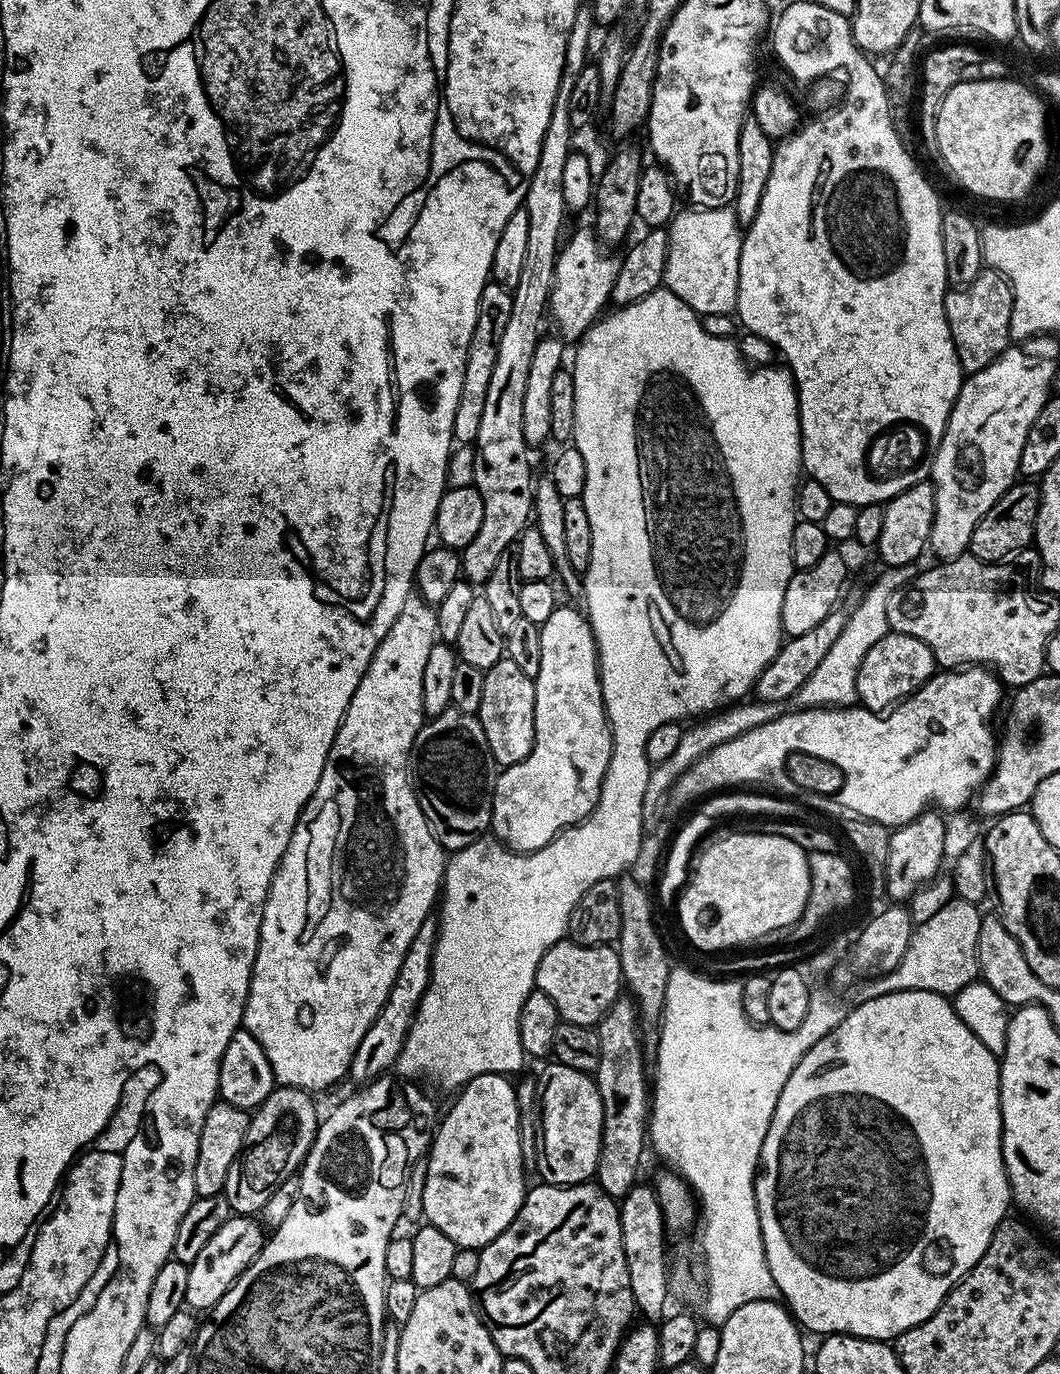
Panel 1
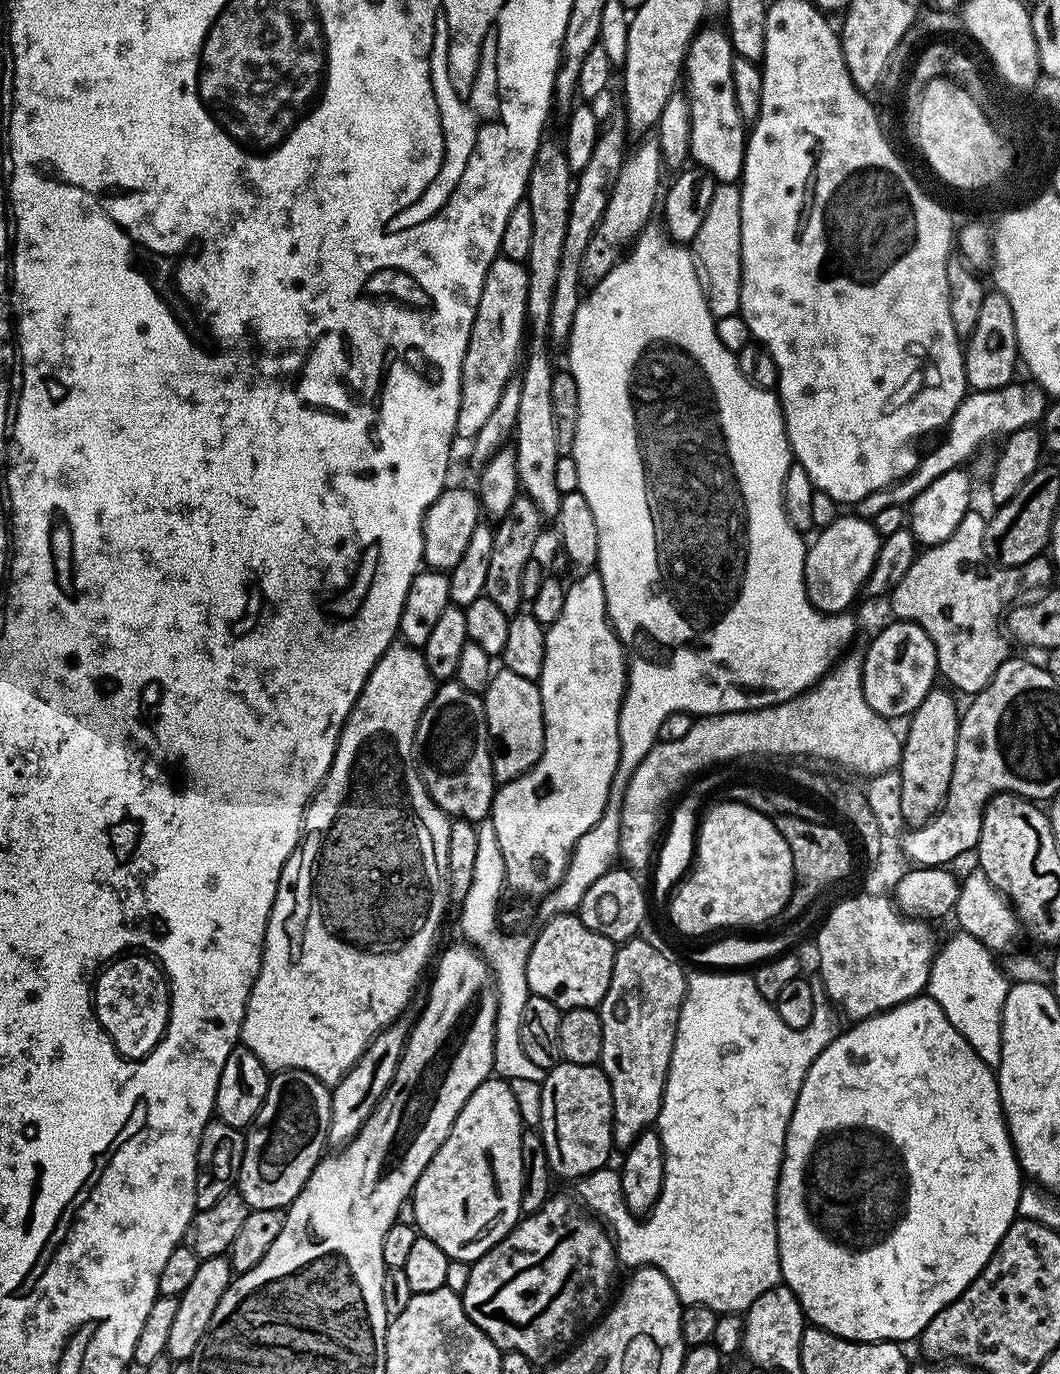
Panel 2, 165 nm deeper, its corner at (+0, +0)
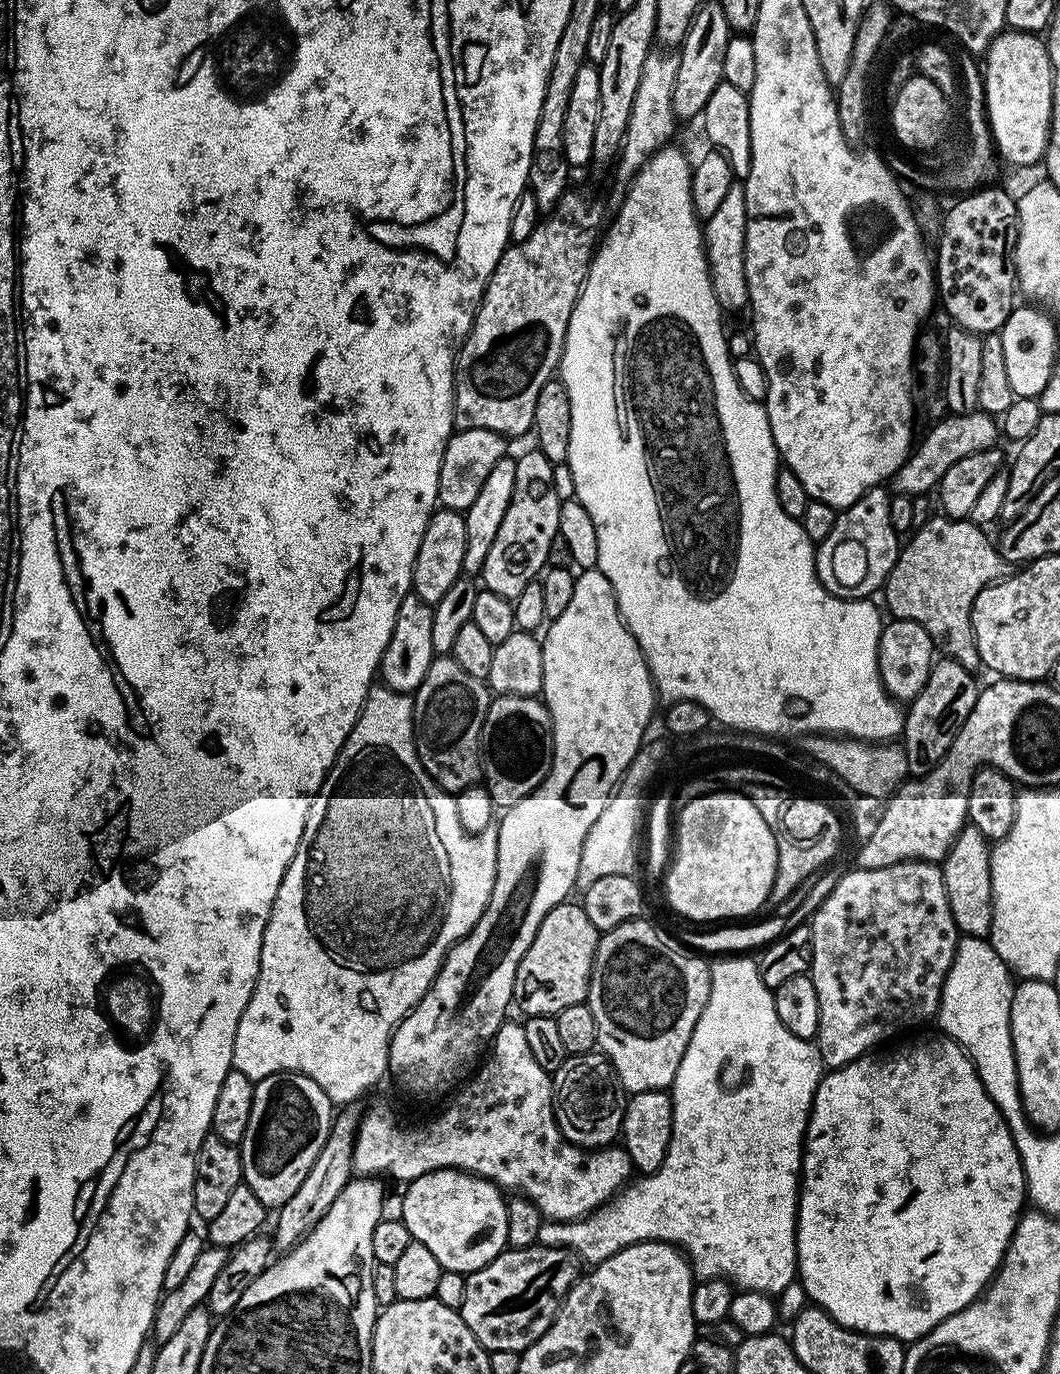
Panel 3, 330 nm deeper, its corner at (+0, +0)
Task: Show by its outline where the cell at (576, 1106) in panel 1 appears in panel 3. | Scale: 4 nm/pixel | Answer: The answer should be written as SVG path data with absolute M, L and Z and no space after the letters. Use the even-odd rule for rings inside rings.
M593 1050L581 1056L568 1056L552 1081L552 1109L560 1132L580 1148L607 1148L621 1135L625 1093L608 1057Z

